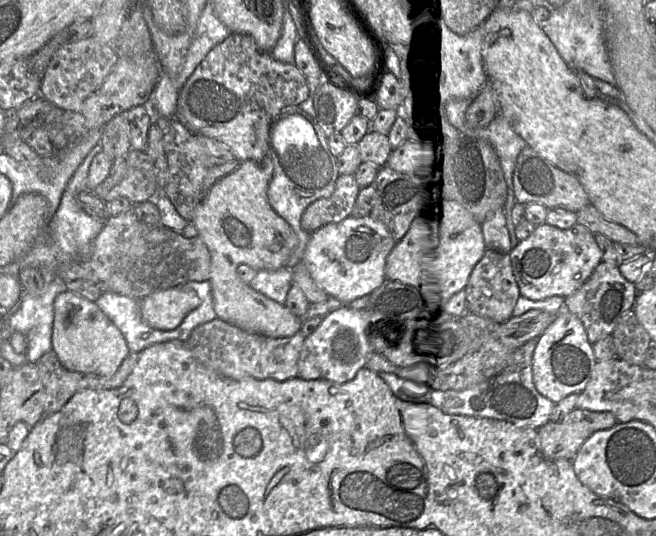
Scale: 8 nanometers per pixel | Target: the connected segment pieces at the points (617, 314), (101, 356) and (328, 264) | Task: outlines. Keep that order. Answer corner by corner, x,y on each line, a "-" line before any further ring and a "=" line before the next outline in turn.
600,262
587,281
573,294
564,298
564,309
580,319
591,344
604,335
611,335
622,316
634,306
638,293
635,283
621,275
618,265
=
70,291
54,300
52,350
66,369
101,377
115,374
130,353
121,331
96,303
=
348,216
311,233
303,262
316,283
330,296
347,304
376,290
386,279
386,258
396,241
385,224
369,217

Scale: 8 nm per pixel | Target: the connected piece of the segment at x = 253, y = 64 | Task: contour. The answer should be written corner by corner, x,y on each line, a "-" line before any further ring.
230,33
221,43
213,47
194,72
188,77
179,90
177,99
176,118
192,133
216,139
225,144
238,160
259,160
269,155
270,133
275,122
285,114
289,106
299,105
310,96
306,76
294,64
288,64
274,59
270,52
258,47
255,40
243,33

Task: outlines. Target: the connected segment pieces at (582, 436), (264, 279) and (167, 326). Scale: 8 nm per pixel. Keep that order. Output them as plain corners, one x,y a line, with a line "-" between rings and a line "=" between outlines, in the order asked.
574,409
560,421
549,421
537,429
539,446
550,459
572,460
583,443
596,431
617,423
611,412
=
284,266
274,271
257,270
256,276
249,285
268,298
284,304
292,283
292,271
=
183,286
155,291
140,299
142,319
158,330
173,330
201,305
198,294

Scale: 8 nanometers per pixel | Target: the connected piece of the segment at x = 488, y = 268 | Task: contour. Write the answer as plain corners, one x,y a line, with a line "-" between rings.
486,249
470,273
464,291
466,313
488,318
494,323
502,323
513,317
512,311
520,292
514,278
509,253

